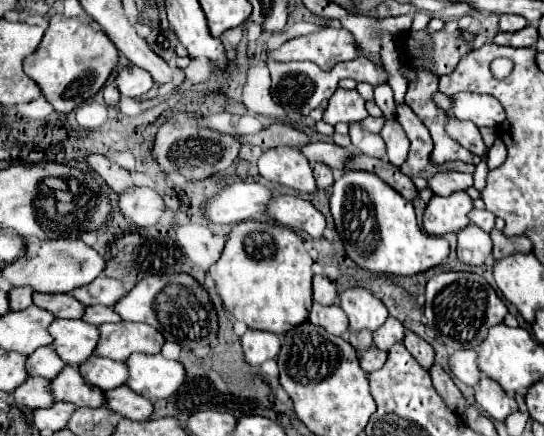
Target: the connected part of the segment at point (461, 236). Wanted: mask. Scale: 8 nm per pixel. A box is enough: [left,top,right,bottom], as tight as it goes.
[458,223,492,265]

